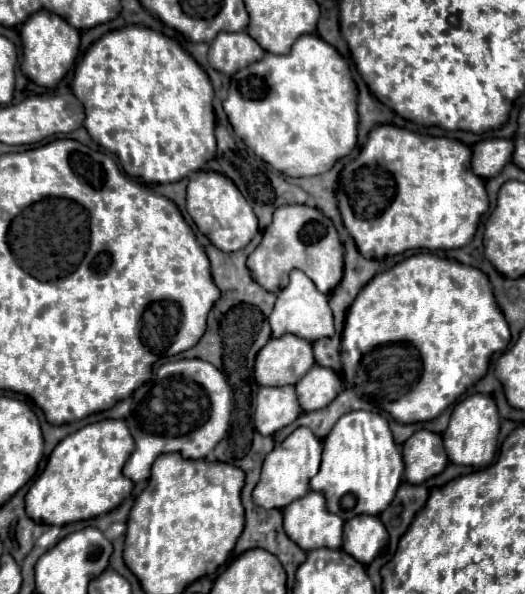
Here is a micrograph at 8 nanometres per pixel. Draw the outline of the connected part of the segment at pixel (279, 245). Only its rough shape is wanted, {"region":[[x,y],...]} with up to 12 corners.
{"region":[[306,205],[274,211],[246,267],[272,293],[302,269],[320,293],[342,279],[332,221]]}

